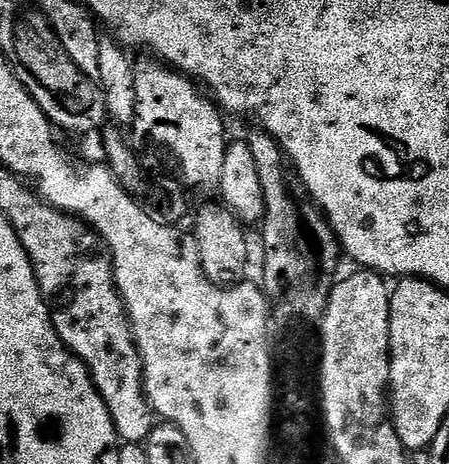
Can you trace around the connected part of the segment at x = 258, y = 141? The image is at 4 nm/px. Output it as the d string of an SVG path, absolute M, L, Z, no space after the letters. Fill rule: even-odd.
M255 127L252 130L251 134L246 134L245 140L250 153L253 154L253 160L261 178L261 191L265 195L265 211L261 222L261 230L263 229L261 288L268 298L279 299L286 294L283 292L290 285L302 286L307 281L306 277L317 269L317 257L309 244L300 206L298 204L295 206L295 201L291 198L291 185L287 182L289 162L283 149L279 146L279 142L263 129Z

